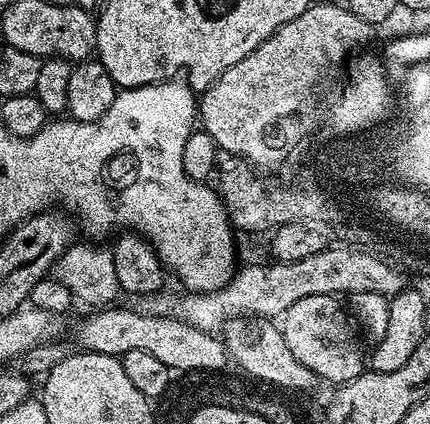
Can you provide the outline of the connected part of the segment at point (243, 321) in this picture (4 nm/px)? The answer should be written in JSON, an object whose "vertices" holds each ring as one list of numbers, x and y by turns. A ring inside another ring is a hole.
{"vertices":[[240,317,229,321,222,328,222,342,228,358,241,367,239,370,253,380,260,380,273,388,293,387,296,391,308,391,314,384,314,376,286,345,286,337,279,326,268,317]]}

